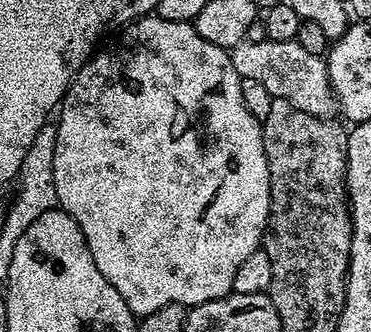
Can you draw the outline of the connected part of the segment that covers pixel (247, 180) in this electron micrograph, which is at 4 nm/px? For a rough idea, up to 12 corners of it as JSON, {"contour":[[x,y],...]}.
{"contour":[[231,53],[72,78],[59,209],[132,314],[232,293],[272,197]]}

